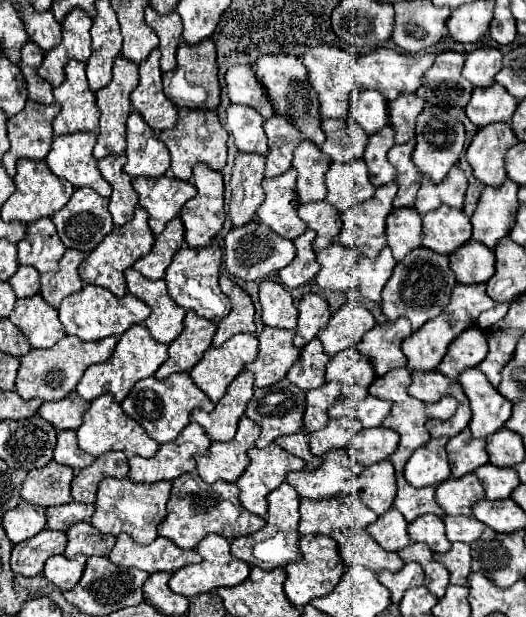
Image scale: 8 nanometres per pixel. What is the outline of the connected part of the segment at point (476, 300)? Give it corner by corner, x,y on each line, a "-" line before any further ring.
457,284
457,288
453,290
453,300
449,302
449,308
445,308
445,316
437,316
437,320
429,320
429,324
425,324
425,328
419,328
417,334
413,334
413,336
409,336
409,340
405,340
403,354
407,356
407,368
409,370
421,370
421,372
437,370
441,358
447,352
447,346
465,328
475,326
481,312
491,310
495,306
495,302
487,296
485,288
487,288
485,284
469,284
469,286

